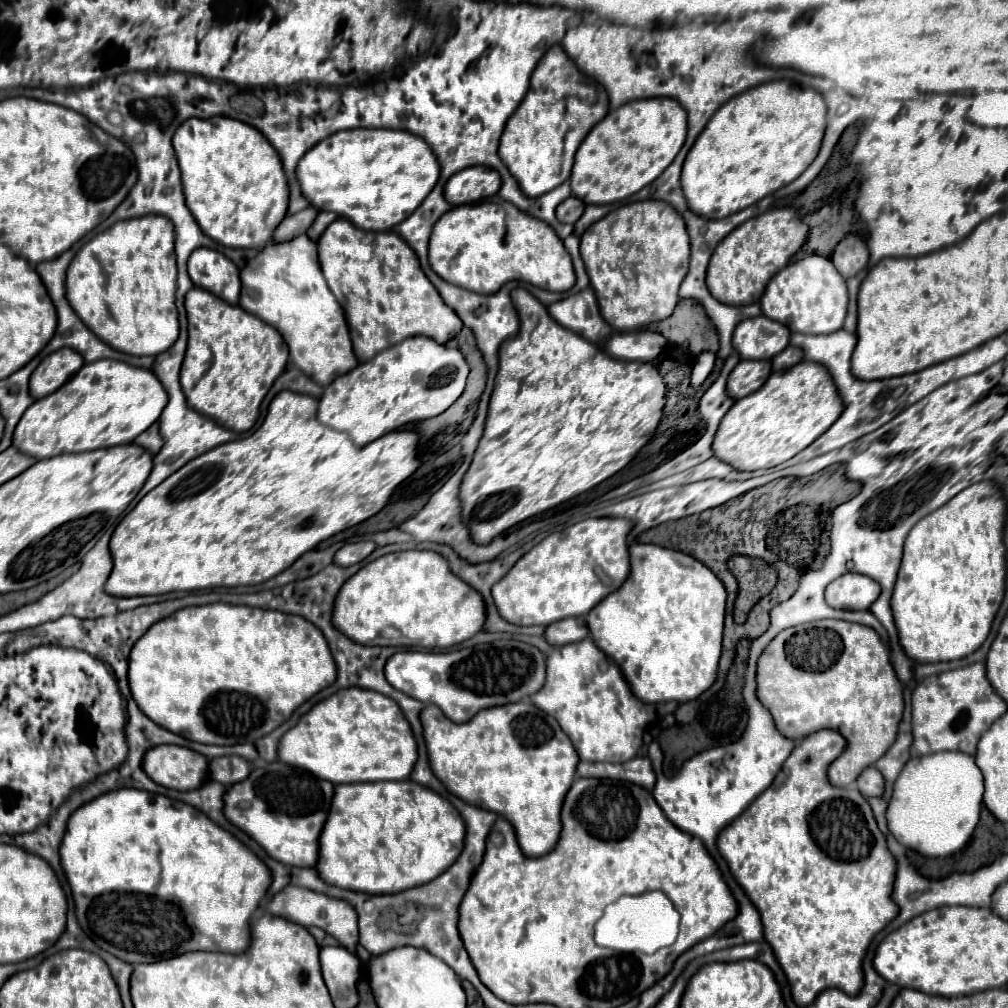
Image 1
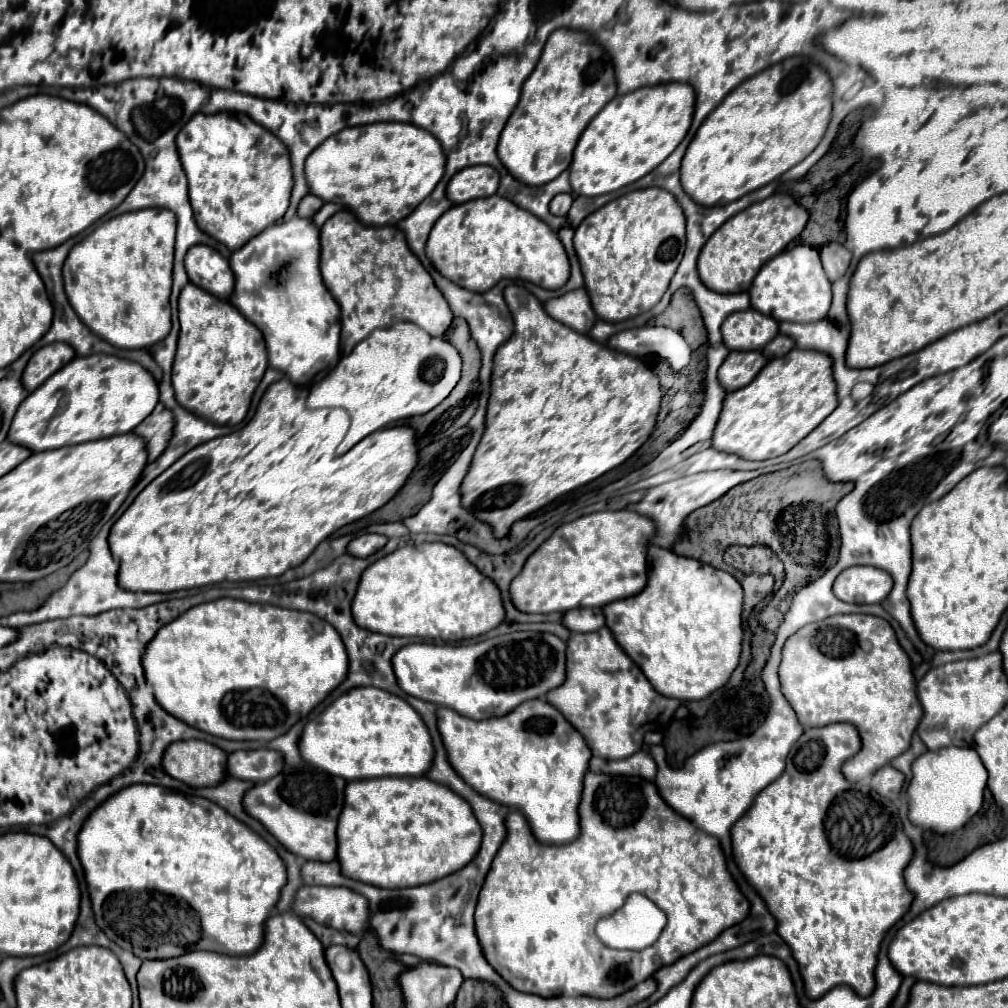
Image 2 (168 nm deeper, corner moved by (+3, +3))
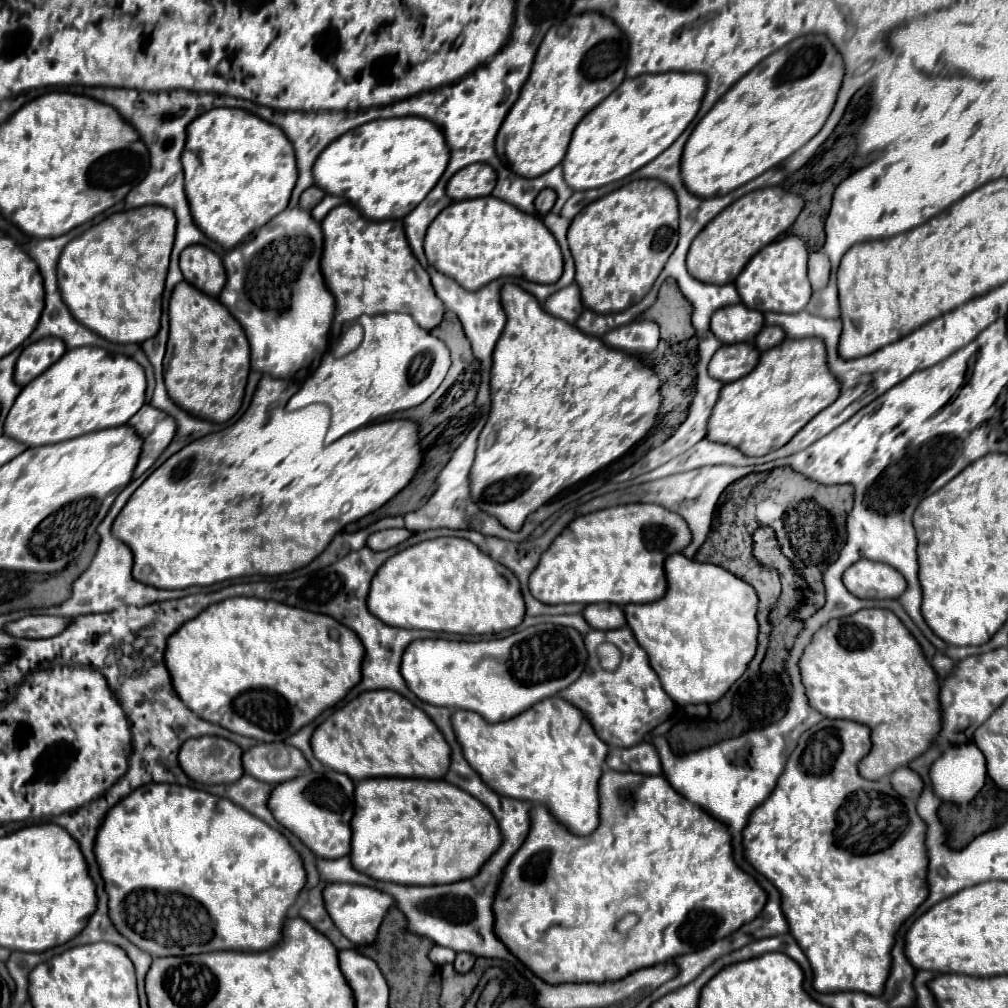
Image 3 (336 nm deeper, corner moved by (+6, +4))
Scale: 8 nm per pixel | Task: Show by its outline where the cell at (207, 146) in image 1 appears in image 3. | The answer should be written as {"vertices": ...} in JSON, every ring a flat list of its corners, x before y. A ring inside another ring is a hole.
{"vertices":[[211,109,199,115,187,127,187,145,181,155,183,161,184,189,191,205,191,215,195,225,213,241,225,249,233,249,243,237,251,235,255,229,263,227,275,215,279,215,291,197,297,181,295,153,291,141,285,133,265,119,251,115,245,109]]}

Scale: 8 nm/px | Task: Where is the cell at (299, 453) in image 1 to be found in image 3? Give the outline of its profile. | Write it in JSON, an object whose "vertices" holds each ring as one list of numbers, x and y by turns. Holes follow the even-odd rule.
{"vertices":[[281,379,281,393,273,393,273,397,269,397,269,399,273,399,273,405,265,405,263,411,249,411,249,413,245,411,241,415,241,419,237,419,233,425,189,443,187,447,177,451,173,457,169,457,159,469,155,469,141,483,141,487,131,495,131,499,127,501,127,505,121,509,121,513,117,515,117,519,113,523,113,535,133,549,135,577,141,583,147,583,147,585,153,585,153,587,159,587,159,589,185,589,185,587,191,587,191,585,207,587,207,585,215,585,215,583,245,577,245,575,281,575,281,573,301,569,301,567,309,565,317,555,321,555,325,551,325,547,333,541,333,537,345,525,349,525,349,523,369,515,371,511,379,509,389,499,393,499,403,487,407,487,411,483,411,479,415,477,415,473,417,473,417,469,423,461,423,453,421,453,421,447,419,447,419,427,417,427,417,423,413,423,409,419,379,421,379,423,355,429,355,433,343,435,341,439,335,441,335,447,333,445,325,447,323,437,325,437,325,431,329,427,329,409,325,409,325,405,313,403,313,405,297,409,297,411,287,411,285,409,287,399,297,391,297,387,299,385,295,381]]}

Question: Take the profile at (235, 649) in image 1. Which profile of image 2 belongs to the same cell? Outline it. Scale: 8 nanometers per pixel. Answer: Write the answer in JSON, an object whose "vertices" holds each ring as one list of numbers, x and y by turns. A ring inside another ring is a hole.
{"vertices":[[220,598,192,606,162,626,146,644,142,666,156,702,170,716,218,738,268,742,286,734,346,678,348,656,338,632,310,612]]}

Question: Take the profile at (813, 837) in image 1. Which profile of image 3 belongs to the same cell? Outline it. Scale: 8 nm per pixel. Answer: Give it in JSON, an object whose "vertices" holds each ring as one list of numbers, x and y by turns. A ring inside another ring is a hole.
{"vertices":[[823,719,815,727,807,729,797,749,791,753,783,775,777,781,777,787,773,793,761,803,749,819,749,825,743,831,743,847,747,861,761,871,779,891,781,891,781,909,791,925,791,935,797,939,797,943,803,947,805,953,809,953,809,961,813,965,813,987,821,993,831,991,863,991,879,995,885,991,885,981,891,971,891,949,895,945,895,935,899,927,913,915,913,911,927,899,929,885,927,885,927,847,925,847,925,821,915,811,915,801,901,797,893,791,889,781,867,781,859,775,859,761,871,751,871,733,869,727,845,719]]}

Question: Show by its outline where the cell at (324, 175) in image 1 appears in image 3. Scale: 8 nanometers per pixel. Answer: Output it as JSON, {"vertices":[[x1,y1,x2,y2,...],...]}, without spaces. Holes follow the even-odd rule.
{"vertices":[[395,117,365,123,333,141,313,165,315,185,345,197,367,219,403,219,435,187,449,161,441,129,421,117]]}

